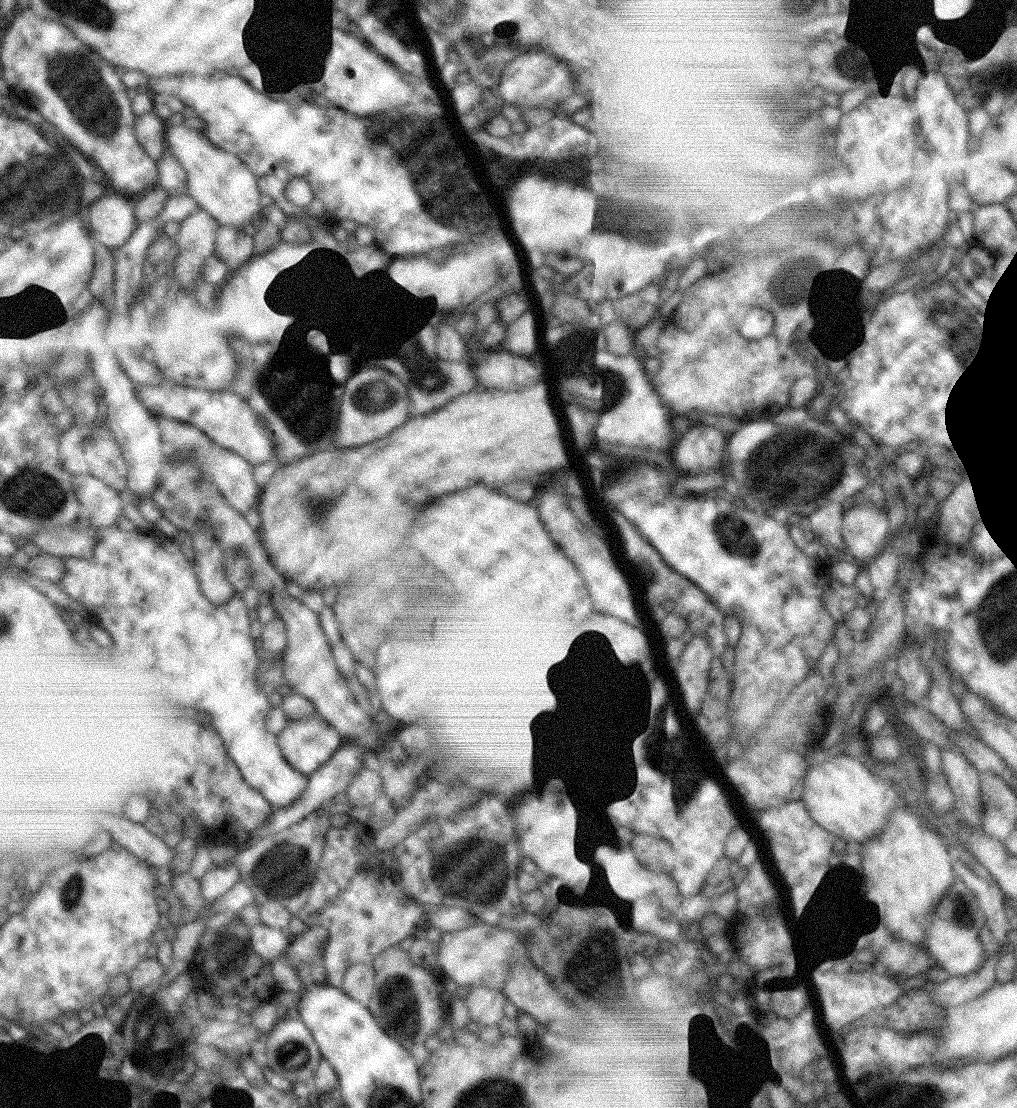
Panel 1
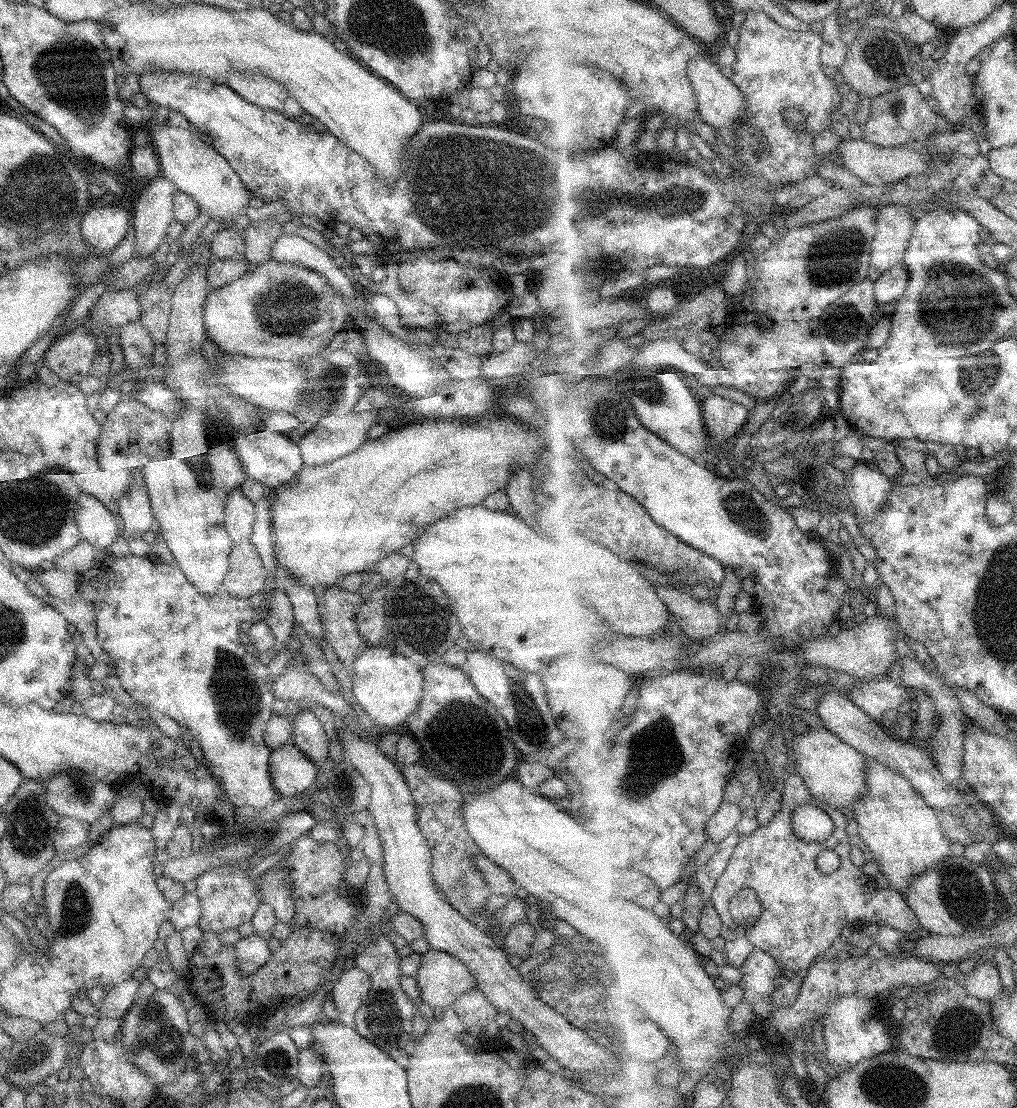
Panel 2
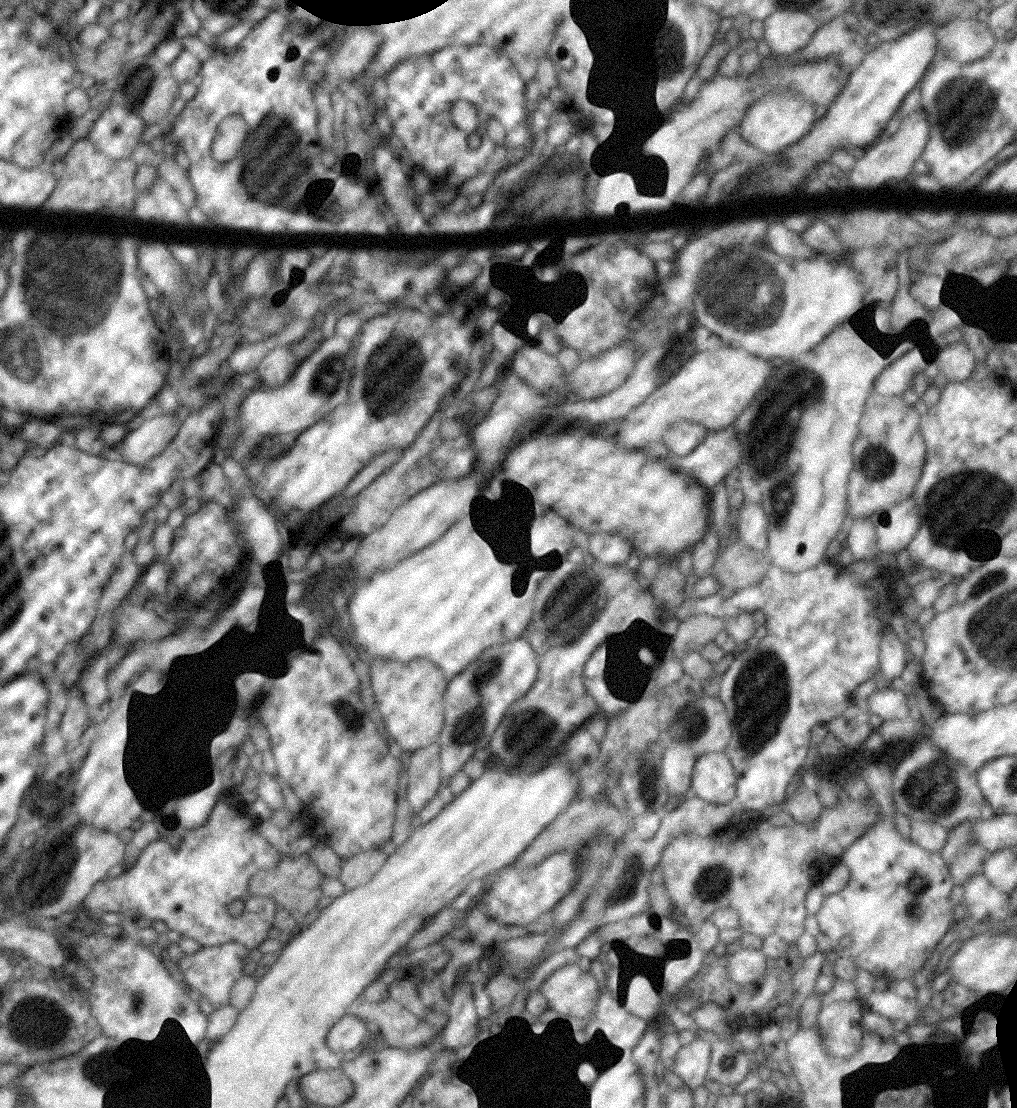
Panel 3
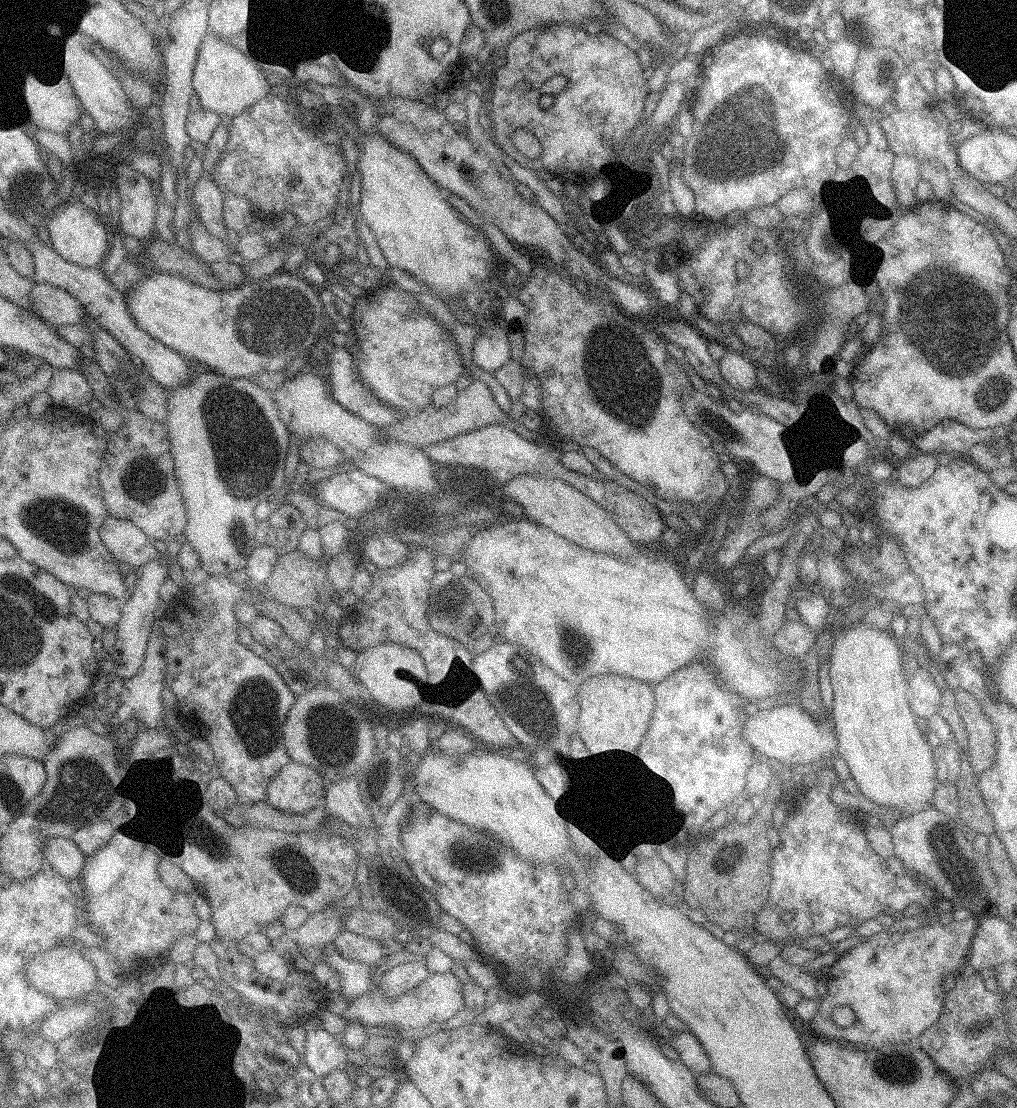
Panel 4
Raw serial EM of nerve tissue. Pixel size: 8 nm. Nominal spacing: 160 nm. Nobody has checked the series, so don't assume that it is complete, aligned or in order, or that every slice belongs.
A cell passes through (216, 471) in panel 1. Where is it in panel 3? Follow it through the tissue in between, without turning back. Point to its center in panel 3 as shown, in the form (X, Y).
(752, 523)

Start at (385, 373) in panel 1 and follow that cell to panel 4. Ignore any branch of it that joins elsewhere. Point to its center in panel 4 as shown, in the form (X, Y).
(319, 453)

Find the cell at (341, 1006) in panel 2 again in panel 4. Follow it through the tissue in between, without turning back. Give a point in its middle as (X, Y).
(403, 979)

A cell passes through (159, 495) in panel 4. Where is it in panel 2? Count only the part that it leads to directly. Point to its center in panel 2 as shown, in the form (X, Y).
(133, 443)

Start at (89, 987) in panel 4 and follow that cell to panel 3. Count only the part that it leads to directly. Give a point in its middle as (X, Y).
(988, 964)

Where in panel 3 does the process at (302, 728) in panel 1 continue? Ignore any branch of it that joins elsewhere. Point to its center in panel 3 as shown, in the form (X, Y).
(713, 779)

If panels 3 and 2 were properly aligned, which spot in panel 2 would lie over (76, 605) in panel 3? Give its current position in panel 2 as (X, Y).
(926, 628)

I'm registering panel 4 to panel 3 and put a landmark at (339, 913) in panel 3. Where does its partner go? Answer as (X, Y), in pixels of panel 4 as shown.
(677, 916)

